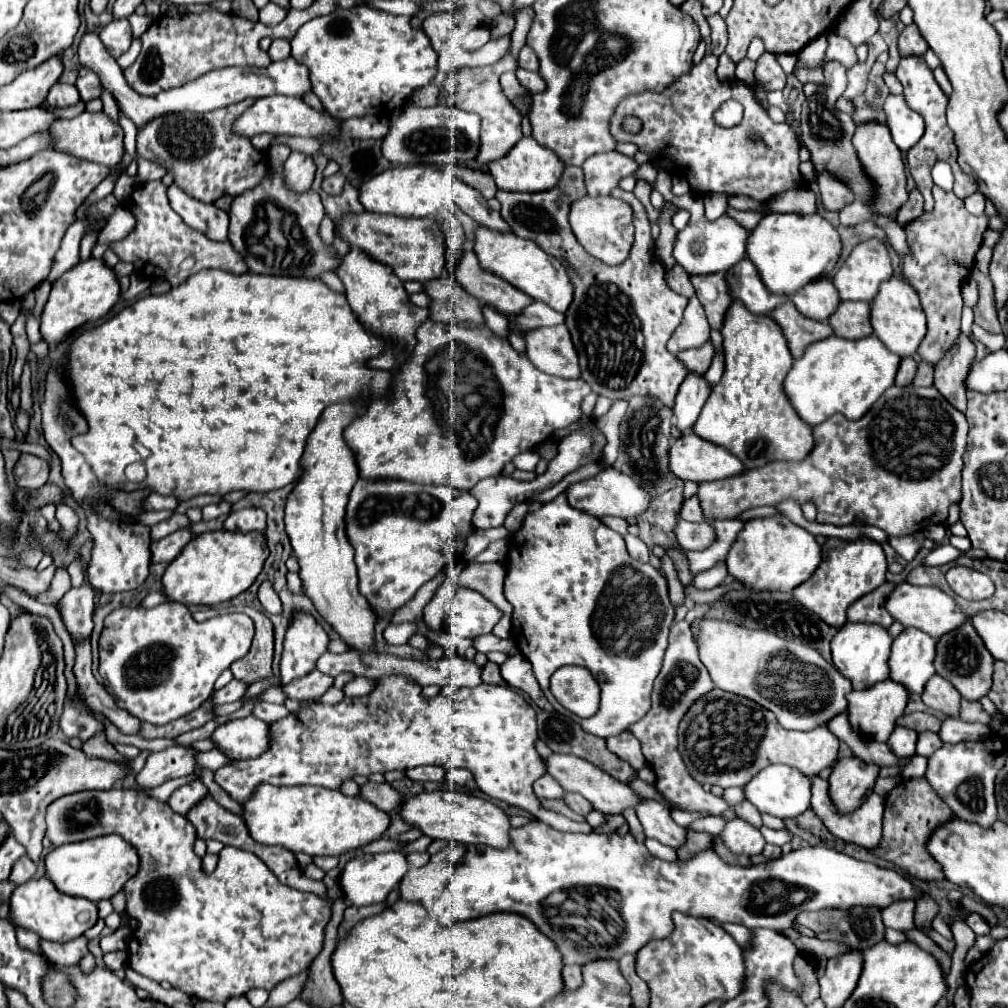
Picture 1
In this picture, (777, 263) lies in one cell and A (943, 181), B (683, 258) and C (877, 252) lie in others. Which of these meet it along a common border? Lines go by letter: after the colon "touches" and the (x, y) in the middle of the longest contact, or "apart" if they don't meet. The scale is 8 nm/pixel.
A: apart
B: touches (746, 244)
C: touches (834, 270)

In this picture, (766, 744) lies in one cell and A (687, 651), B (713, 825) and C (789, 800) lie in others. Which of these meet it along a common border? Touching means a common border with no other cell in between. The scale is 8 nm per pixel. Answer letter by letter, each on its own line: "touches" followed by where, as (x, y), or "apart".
A: touches (678, 739)
B: apart
C: touches (779, 763)

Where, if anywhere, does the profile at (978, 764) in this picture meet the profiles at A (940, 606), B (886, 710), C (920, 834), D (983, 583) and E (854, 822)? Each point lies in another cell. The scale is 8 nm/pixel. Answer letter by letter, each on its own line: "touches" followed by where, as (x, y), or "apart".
A: apart
B: apart
C: touches (939, 795)
D: apart
E: apart

